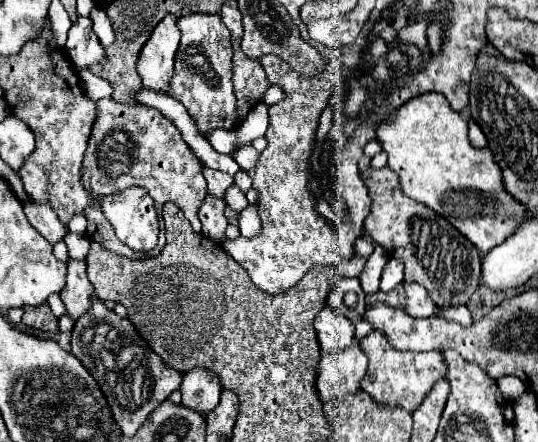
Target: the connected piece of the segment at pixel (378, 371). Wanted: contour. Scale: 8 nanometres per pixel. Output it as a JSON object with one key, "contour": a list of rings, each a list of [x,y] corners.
{"contour":[[[369,332],[367,336],[361,338],[359,346],[369,358],[369,368],[365,378],[361,380],[361,388],[371,394],[379,404],[389,404],[389,406],[403,406],[409,412],[419,408],[419,404],[425,400],[425,396],[431,392],[433,384],[443,380],[447,370],[445,370],[445,360],[441,352],[397,352],[391,348],[389,340],[381,332]]]}

